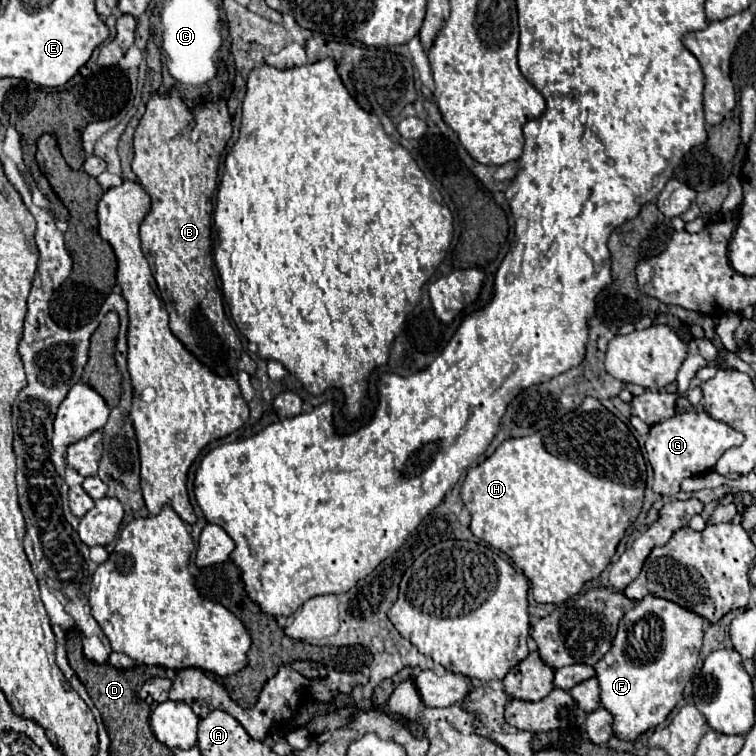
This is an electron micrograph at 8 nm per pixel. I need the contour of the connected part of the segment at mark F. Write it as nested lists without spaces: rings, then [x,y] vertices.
[[[658,596],[642,598],[624,614],[612,648],[594,666],[600,686],[600,704],[614,718],[614,736],[632,742],[668,718],[682,698],[686,682],[694,675],[704,628],[704,618]]]

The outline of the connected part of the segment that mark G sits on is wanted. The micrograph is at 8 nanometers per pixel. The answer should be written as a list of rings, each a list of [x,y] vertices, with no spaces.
[[[690,410],[676,414],[670,420],[664,420],[660,424],[654,424],[648,440],[646,440],[646,450],[648,450],[648,460],[654,470],[654,484],[652,490],[662,494],[662,496],[674,496],[680,490],[680,482],[688,476],[702,476],[708,474],[718,458],[732,446],[742,444],[744,436],[736,432],[732,426],[724,422],[712,420],[706,412]]]

